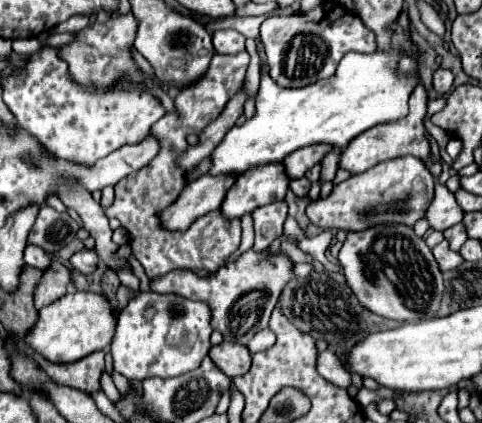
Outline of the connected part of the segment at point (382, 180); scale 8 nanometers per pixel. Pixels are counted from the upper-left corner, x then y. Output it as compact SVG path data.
M413 156L385 160L363 174L355 174L349 180L333 186L333 192L327 198L309 202L305 214L315 226L345 232L363 232L375 224L413 226L417 220L425 218L425 210L433 200L433 184L435 180L431 172L421 160Z

